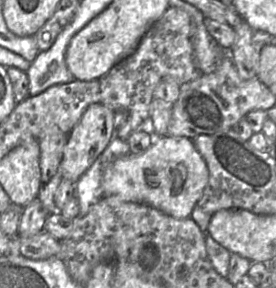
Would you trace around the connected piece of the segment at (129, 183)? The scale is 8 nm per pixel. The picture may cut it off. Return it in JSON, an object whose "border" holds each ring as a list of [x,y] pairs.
{"border":[[[164,136],[156,137],[143,154],[128,154],[109,164],[103,172],[102,189],[104,197],[117,196],[125,201],[149,205],[173,218],[186,219],[201,198],[208,179],[207,164],[191,139]]]}

